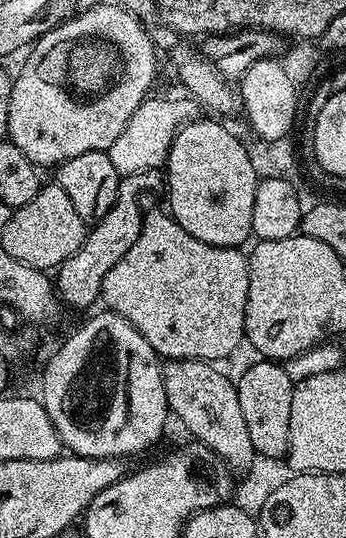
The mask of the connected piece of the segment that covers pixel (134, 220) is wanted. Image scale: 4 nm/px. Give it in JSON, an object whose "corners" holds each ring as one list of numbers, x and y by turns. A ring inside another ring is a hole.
{"corners":[[157,168,143,172,128,172,119,179,116,202,112,206,112,210,108,210,108,214,104,214,104,218,93,221,80,250,76,250,76,254,72,254,72,258,59,264,56,269,56,275,58,275,58,280,56,276,56,291,58,299,63,305,71,304,74,308,86,308,93,300,97,301,101,297,102,283,108,270,112,270,112,266,116,266,116,262,120,262,120,258,126,253,128,246,132,246,132,242,136,242,136,238,140,238,144,207,142,208,138,199,145,192,161,193,163,188,164,176]]}

